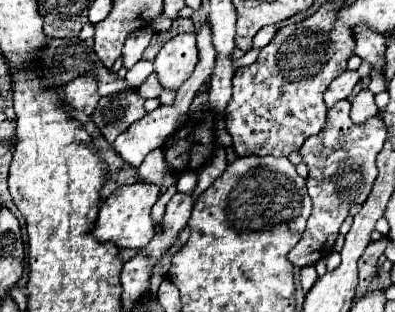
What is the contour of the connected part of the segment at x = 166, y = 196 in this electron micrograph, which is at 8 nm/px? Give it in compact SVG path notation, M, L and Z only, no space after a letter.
M176 185L170 186L163 195L160 195L157 202L151 210L151 217L154 222L158 222L162 219L167 203L177 193Z

